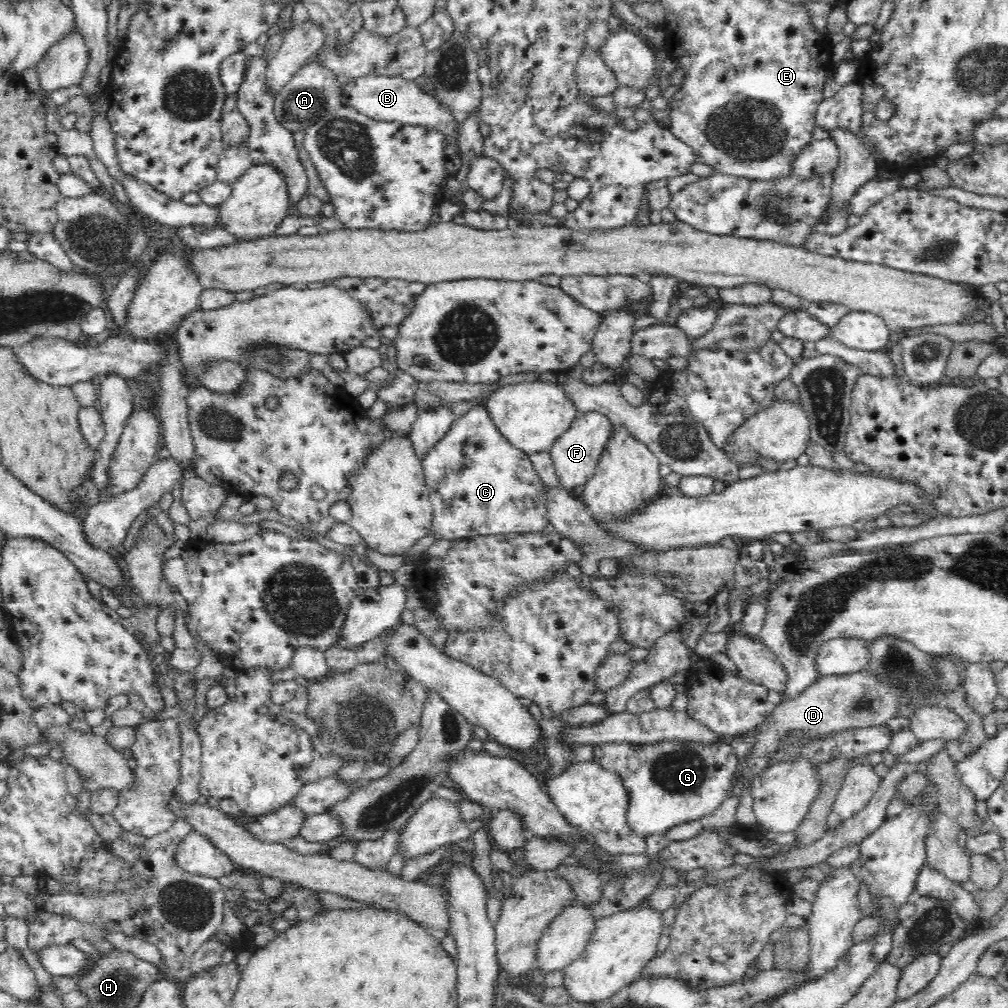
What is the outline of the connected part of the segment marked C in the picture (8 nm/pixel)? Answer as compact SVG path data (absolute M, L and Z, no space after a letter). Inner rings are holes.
M481 402L474 403L466 414L454 420L446 436L422 458L421 463L434 510L429 534L436 540L454 542L494 533L540 533L549 522L544 498L548 487L540 481L529 454L503 438Z

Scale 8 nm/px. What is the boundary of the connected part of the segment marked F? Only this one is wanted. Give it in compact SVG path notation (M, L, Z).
M586 412L581 415L577 415L572 421L572 424L566 429L566 432L562 433L561 437L558 437L554 444L551 444L549 455L554 463L554 471L556 472L556 479L558 479L559 487L574 495L578 493L579 497L583 494L584 486L594 477L600 455L603 448L606 446L606 441L611 435L611 422L605 418L605 415L600 412Z

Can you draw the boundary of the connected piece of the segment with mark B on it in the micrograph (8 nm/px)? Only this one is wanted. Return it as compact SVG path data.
M382 76L349 79L342 86L342 105L354 105L358 111L366 113L376 120L422 126L430 128L430 131L438 131L446 139L443 151L443 168L445 168L446 175L462 177L466 169L466 160L458 140L456 140L458 119L454 118L451 110L445 104L442 104L434 95L424 91L416 81Z

